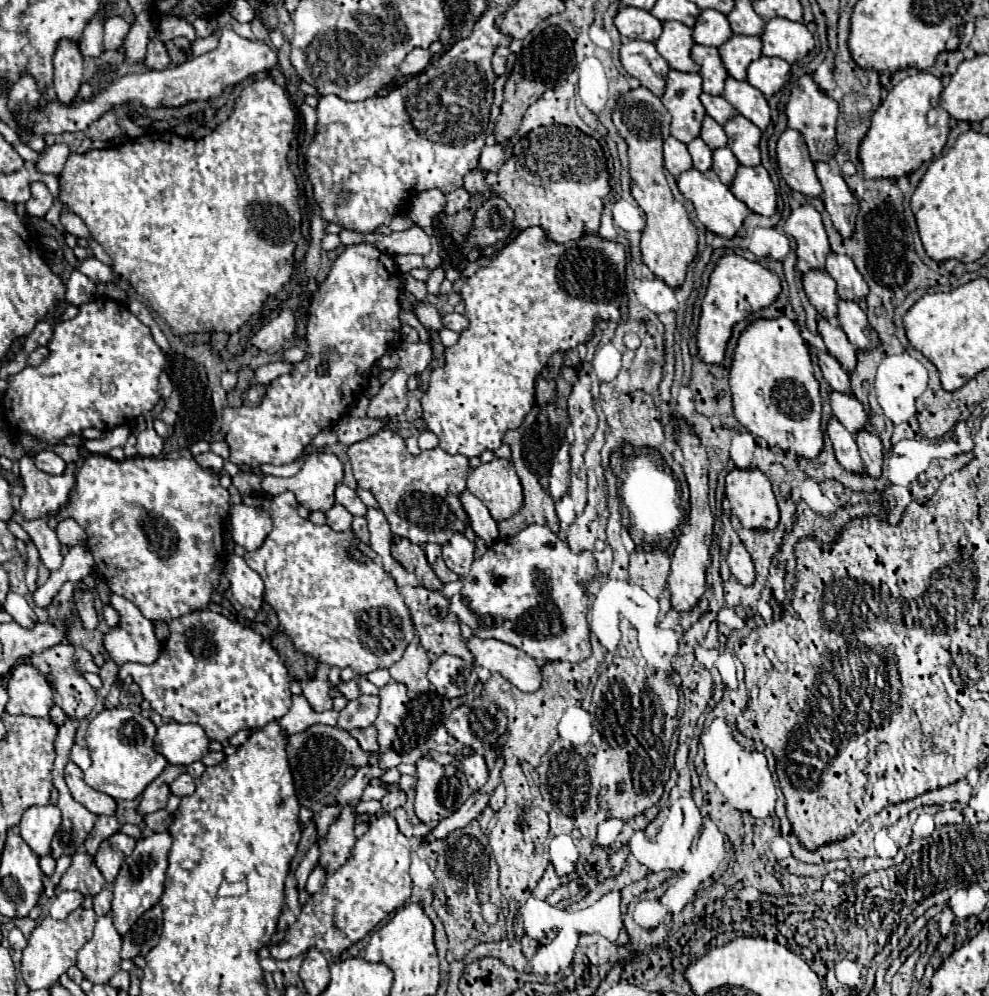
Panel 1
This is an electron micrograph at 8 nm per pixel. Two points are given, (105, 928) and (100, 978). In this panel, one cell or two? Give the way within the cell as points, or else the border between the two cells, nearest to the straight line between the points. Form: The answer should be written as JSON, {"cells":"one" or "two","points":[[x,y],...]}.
{"cells":"one","points":[[108,971]]}

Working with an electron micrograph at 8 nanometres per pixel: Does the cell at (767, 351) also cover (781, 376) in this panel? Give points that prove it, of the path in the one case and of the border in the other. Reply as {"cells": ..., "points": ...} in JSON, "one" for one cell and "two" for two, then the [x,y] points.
{"cells":"one","points":[[771,364]]}

